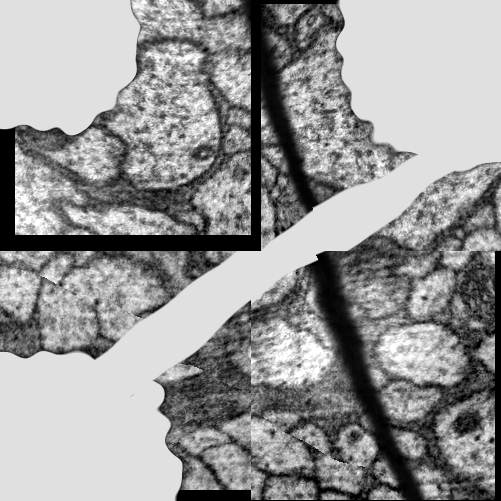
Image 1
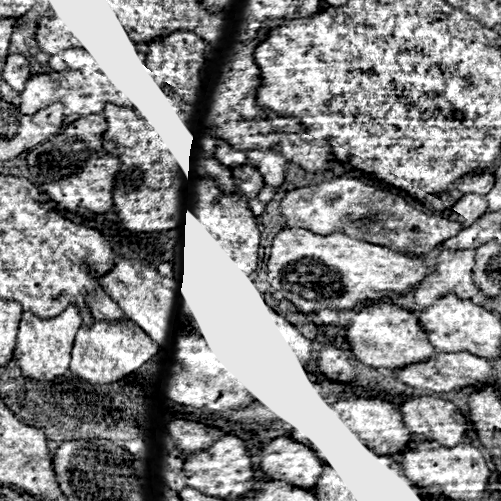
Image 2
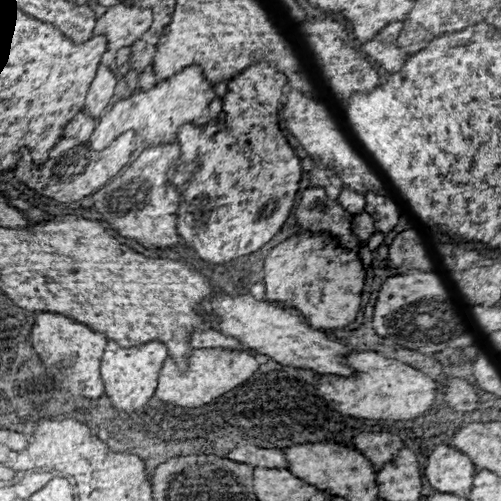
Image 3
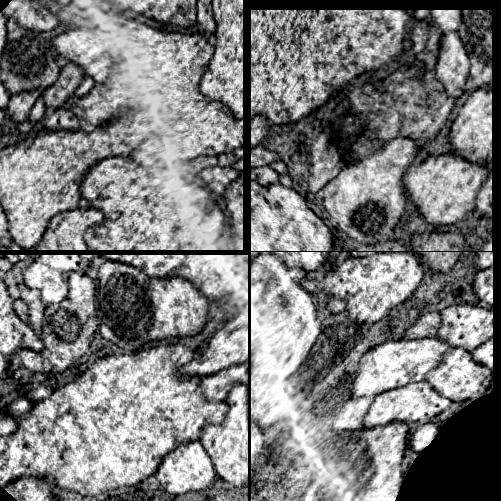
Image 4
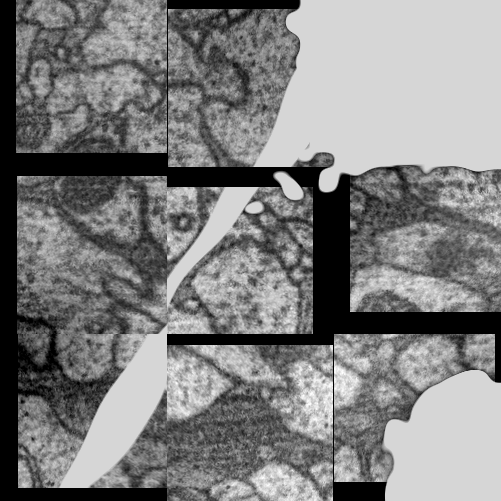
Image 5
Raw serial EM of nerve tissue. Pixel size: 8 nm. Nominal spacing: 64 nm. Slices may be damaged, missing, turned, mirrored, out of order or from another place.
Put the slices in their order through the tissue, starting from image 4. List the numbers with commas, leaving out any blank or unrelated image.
4, 1, 5, 2, 3

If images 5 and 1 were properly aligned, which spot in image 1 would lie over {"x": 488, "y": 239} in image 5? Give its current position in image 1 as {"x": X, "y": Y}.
{"x": 385, "y": 249}

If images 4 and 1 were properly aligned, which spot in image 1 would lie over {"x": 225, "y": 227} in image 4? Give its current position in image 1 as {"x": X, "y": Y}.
{"x": 203, "y": 174}

